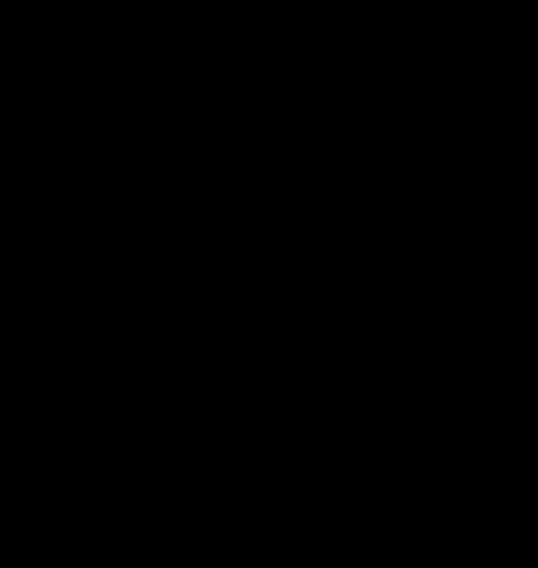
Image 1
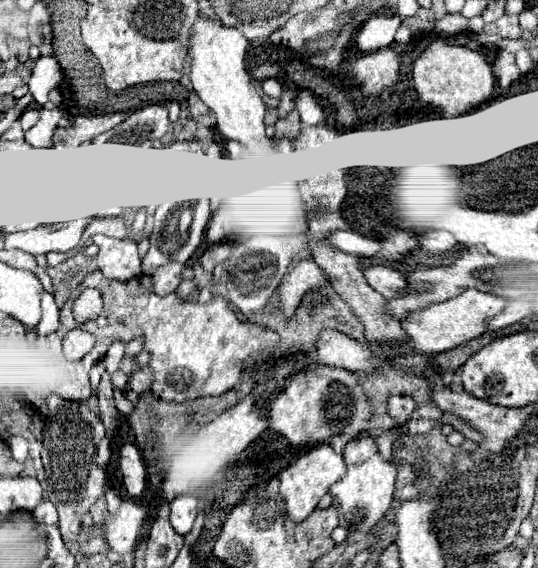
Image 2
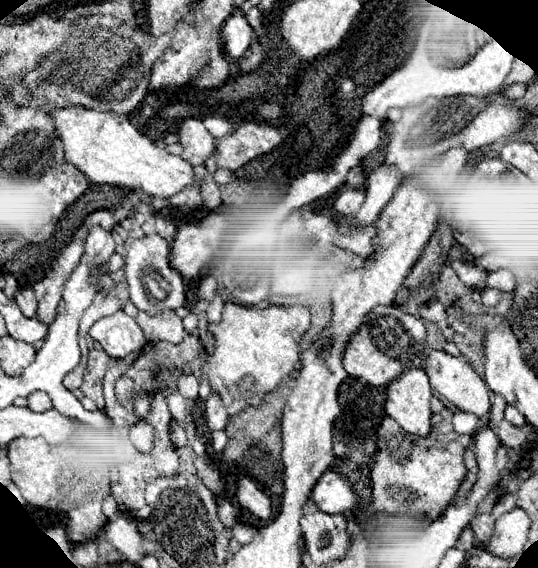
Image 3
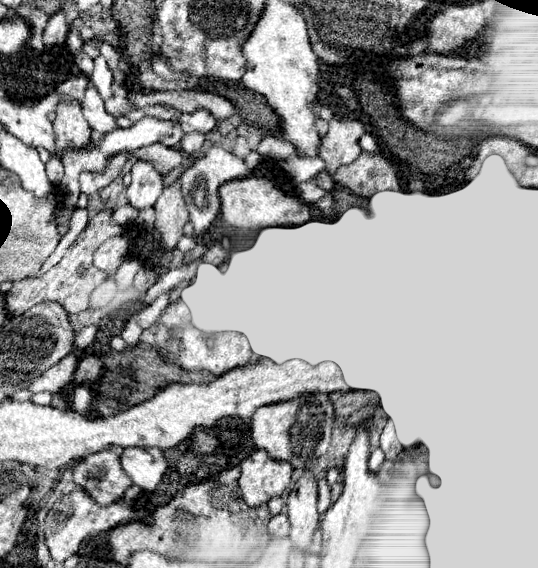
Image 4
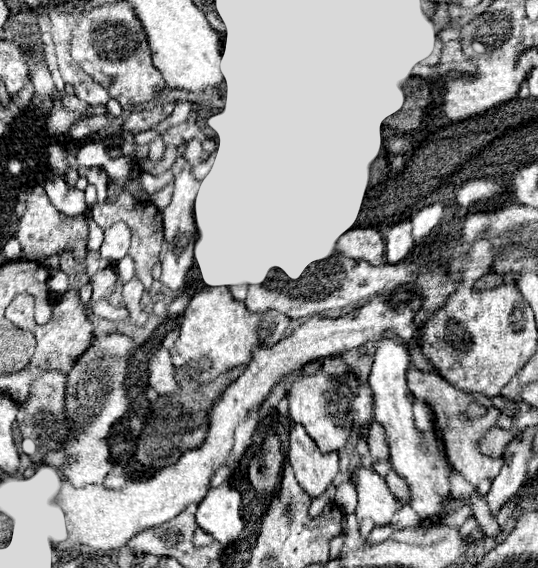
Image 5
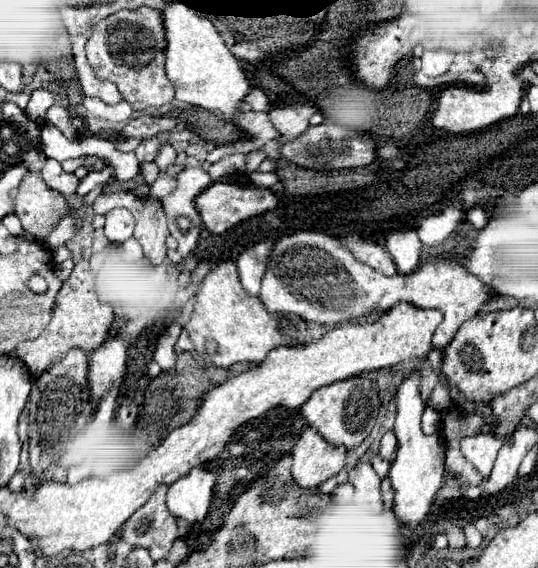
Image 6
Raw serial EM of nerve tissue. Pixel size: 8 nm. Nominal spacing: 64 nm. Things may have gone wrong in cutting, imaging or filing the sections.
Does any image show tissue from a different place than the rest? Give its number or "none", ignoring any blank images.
none

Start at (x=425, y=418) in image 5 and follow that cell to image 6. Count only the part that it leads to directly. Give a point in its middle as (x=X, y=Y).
(x=431, y=422)

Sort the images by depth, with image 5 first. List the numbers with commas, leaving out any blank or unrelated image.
5, 6, 4, 3, 2

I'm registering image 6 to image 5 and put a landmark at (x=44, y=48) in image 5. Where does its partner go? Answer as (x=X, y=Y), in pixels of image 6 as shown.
(x=62, y=42)

